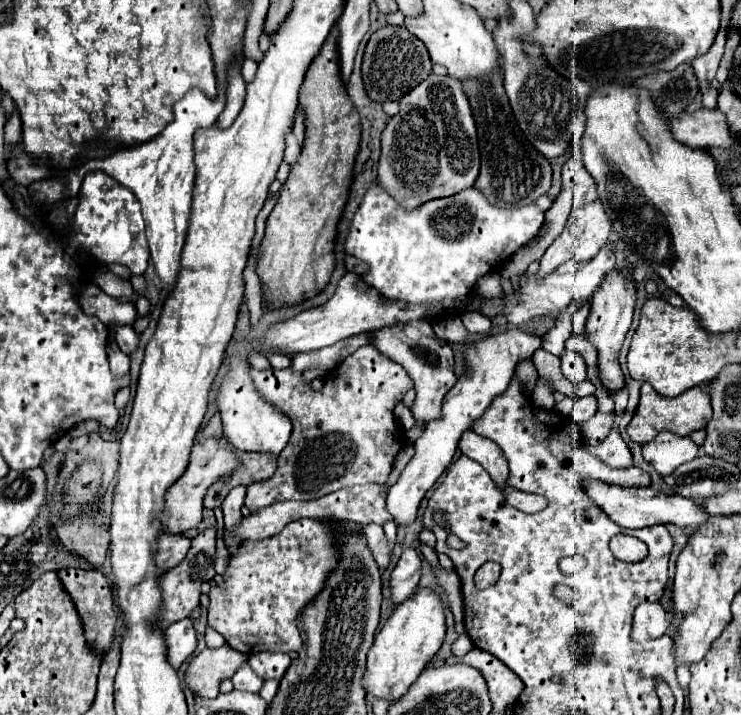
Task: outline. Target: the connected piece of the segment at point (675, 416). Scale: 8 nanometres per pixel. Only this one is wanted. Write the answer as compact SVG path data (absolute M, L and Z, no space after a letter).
M643 383L641 401L639 401L635 417L627 425L627 433L631 441L645 445L661 431L671 431L681 437L687 437L693 431L705 429L709 421L711 421L711 403L709 403L709 395L701 387L693 387L691 391L685 391L683 395L677 395L677 397L663 397L655 393L649 383Z

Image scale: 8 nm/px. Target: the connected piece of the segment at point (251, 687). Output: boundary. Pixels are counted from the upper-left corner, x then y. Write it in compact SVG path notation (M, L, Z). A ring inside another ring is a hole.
M243 663L243 667L238 669L235 675L231 677L231 681L233 681L235 689L249 691L249 693L259 693L261 687L263 687L263 679L257 677L247 663Z

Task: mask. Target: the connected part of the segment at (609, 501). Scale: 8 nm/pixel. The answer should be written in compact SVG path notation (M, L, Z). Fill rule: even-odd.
M589 479L587 483L583 483L583 487L587 491L587 497L597 507L601 507L603 513L611 515L611 519L625 529L641 529L657 523L663 525L677 523L681 527L687 527L687 525L701 525L703 521L707 521L707 513L693 499L685 499L681 495L665 495L653 487L619 487L619 485L607 485L603 481L589 481Z

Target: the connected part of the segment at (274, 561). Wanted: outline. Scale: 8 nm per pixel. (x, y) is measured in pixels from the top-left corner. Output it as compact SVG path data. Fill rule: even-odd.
M297 519L289 523L279 535L241 543L239 553L231 557L229 567L223 573L227 585L225 591L217 585L213 585L209 591L209 625L225 637L229 647L245 655L253 655L259 651L299 651L303 647L303 639L297 627L297 617L301 615L303 607L307 607L323 591L323 585L327 583L331 571L335 571L335 567L339 565L339 539L343 535L345 533L339 523L321 519Z

